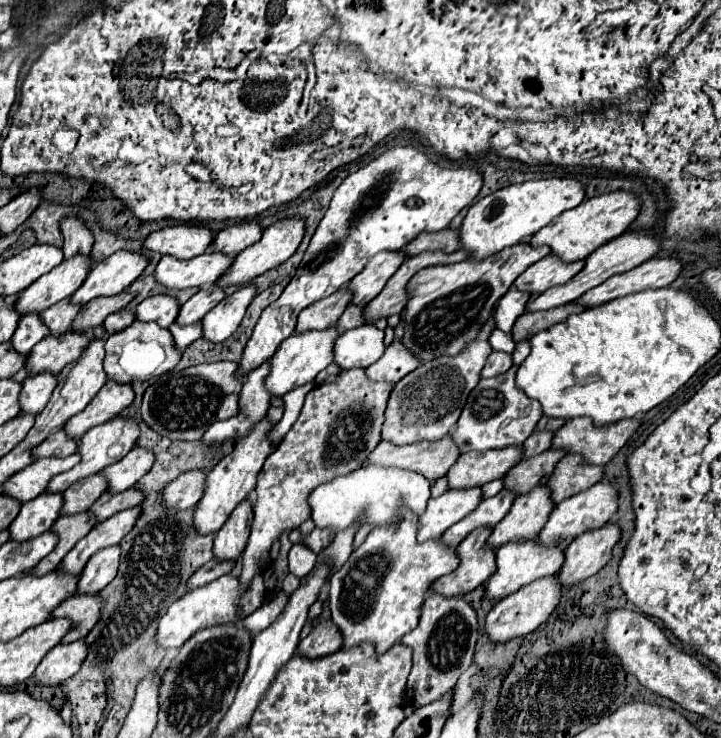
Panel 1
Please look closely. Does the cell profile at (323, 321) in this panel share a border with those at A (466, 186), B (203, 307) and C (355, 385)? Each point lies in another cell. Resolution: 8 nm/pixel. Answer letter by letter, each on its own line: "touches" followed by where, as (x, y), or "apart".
A: touches (311, 304)
B: apart
C: apart

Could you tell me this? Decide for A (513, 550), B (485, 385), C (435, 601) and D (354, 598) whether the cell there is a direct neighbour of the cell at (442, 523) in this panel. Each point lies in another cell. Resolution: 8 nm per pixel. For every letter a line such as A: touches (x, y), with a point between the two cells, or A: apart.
A: apart
B: apart
C: apart
D: touches (416, 533)

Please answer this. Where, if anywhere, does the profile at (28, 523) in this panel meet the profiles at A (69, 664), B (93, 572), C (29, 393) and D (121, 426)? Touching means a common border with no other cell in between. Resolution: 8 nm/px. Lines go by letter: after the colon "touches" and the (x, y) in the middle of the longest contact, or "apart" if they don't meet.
A: apart
B: apart
C: apart
D: touches (53, 493)

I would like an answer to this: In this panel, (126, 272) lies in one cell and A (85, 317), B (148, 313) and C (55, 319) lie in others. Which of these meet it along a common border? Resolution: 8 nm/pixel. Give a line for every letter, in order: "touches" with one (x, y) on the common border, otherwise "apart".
A: touches (103, 296)
B: apart
C: touches (73, 303)

